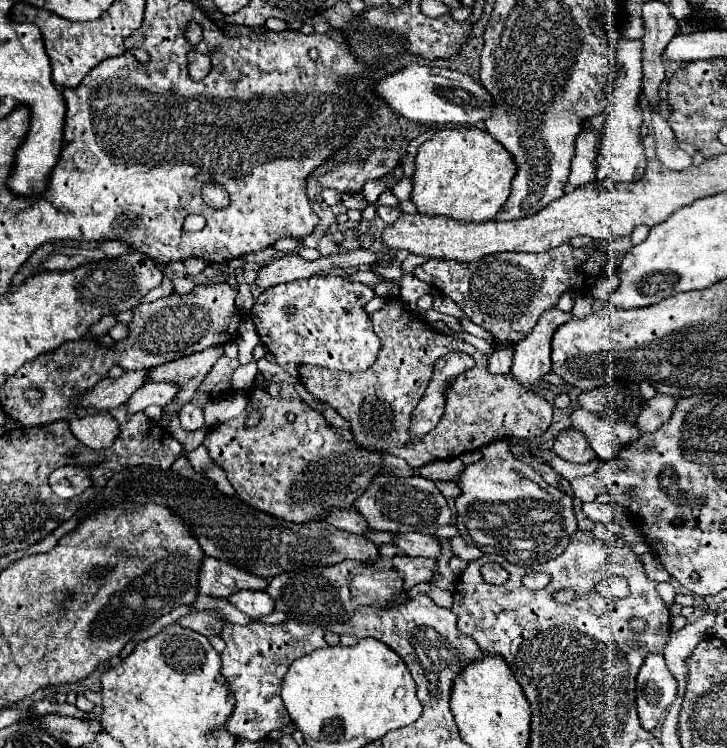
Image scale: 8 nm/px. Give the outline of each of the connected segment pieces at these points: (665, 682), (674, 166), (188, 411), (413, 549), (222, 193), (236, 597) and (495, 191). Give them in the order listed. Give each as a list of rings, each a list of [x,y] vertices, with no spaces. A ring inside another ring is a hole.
[[[658,653],[646,655],[644,665],[636,677],[636,703],[640,725],[646,731],[654,731],[666,709],[676,697],[676,681],[666,667],[666,661]]]
[[[658,111],[652,113],[652,127],[654,127],[654,143],[656,155],[660,161],[672,171],[684,171],[692,165],[692,157],[680,149],[678,139],[674,137],[670,125],[660,117]]]
[[[196,401],[186,403],[186,407],[182,407],[182,427],[186,431],[196,431],[204,425],[204,417],[202,417],[202,409]]]
[[[404,533],[396,535],[396,545],[410,557],[428,557],[438,559],[442,555],[442,543],[436,537],[422,533]]]
[[[208,183],[202,189],[204,202],[214,209],[222,209],[228,205],[230,198],[226,190],[216,183]]]
[[[238,591],[230,595],[228,601],[250,619],[262,619],[274,611],[274,599],[270,599],[266,591]]]
[[[478,127],[440,129],[418,149],[410,199],[424,215],[446,215],[472,223],[490,221],[506,203],[514,175],[516,161],[488,131]]]

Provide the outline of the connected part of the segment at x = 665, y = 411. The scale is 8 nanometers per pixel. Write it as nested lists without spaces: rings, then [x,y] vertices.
[[[660,393],[654,395],[652,399],[646,401],[646,405],[642,407],[642,411],[638,415],[638,421],[636,421],[638,429],[642,433],[658,431],[670,419],[674,407],[676,407],[676,399],[674,397],[660,395]]]

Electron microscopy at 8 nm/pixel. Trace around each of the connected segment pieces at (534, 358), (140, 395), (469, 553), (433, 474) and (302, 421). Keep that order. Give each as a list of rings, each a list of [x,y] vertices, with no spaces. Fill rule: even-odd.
[[[558,307],[546,311],[542,319],[534,325],[534,331],[516,345],[512,375],[514,379],[530,391],[538,391],[544,375],[550,373],[550,341],[558,325],[570,321],[570,313],[560,311]]]
[[[148,381],[144,387],[140,387],[128,401],[128,411],[144,411],[148,405],[164,407],[168,405],[176,395],[180,387],[176,383],[154,383]]]
[[[454,537],[454,539],[450,539],[450,541],[452,541],[452,551],[454,551],[454,555],[460,557],[460,559],[464,559],[464,561],[474,561],[474,559],[480,559],[480,557],[484,555],[478,547],[466,543],[462,537]]]
[[[446,459],[420,467],[418,471],[422,477],[428,477],[432,481],[456,481],[458,473],[464,471],[464,463],[460,459]]]
[[[256,387],[256,389],[252,389],[252,391],[250,391],[250,405],[254,405],[256,409],[260,409],[260,411],[262,411],[262,421],[260,421],[254,429],[246,429],[246,427],[244,427],[244,421],[246,421],[248,413],[242,413],[242,415],[238,415],[238,417],[230,419],[230,421],[226,421],[226,423],[214,425],[214,427],[210,429],[210,433],[208,433],[208,437],[206,437],[206,441],[204,441],[204,447],[208,449],[210,459],[226,471],[228,481],[230,481],[230,483],[232,483],[232,487],[236,489],[238,497],[240,497],[244,503],[248,503],[250,507],[254,507],[254,509],[258,509],[258,511],[266,511],[268,515],[274,515],[276,519],[286,519],[286,521],[290,521],[290,523],[324,521],[324,519],[326,519],[326,515],[332,511],[332,507],[336,507],[336,509],[354,509],[354,501],[362,495],[362,491],[366,491],[366,487],[372,483],[372,479],[374,479],[374,477],[378,477],[378,475],[388,475],[388,471],[382,467],[382,455],[380,455],[380,453],[370,451],[370,449],[364,449],[364,447],[360,447],[356,441],[350,441],[350,439],[342,437],[338,431],[334,431],[334,429],[326,423],[326,419],[322,417],[322,413],[318,413],[316,409],[312,409],[312,407],[310,407],[308,403],[304,403],[302,399],[298,399],[298,397],[296,397],[296,399],[272,399],[272,397],[268,395],[268,391],[266,391],[266,389]],[[290,411],[296,415],[296,421],[294,421],[294,423],[290,423],[290,421],[286,419],[286,413],[290,413]]]

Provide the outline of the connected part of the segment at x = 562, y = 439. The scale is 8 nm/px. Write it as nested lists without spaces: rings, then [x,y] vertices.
[[[564,429],[554,441],[554,453],[570,463],[590,463],[596,459],[594,449],[586,437],[576,429]]]

